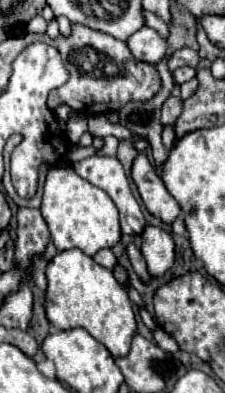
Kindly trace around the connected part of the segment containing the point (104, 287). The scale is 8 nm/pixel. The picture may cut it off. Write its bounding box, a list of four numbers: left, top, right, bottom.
[45,250,137,358]

